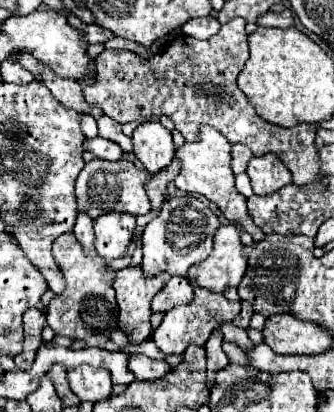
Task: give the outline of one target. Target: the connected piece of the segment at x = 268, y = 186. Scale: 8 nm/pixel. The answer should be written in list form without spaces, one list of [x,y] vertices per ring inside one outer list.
[[[276,154],[254,156],[248,162],[248,176],[256,194],[272,194],[292,182],[288,168]]]

